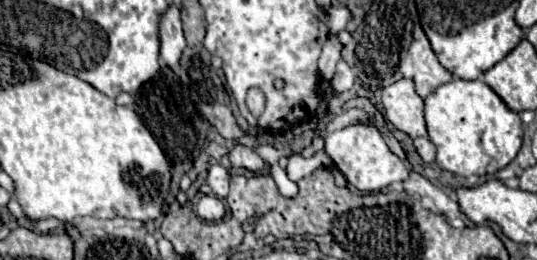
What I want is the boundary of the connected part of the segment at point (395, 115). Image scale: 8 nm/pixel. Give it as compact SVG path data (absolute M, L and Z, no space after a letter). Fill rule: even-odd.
M400 79L382 89L382 103L386 107L386 119L412 139L426 135L424 101L414 89L412 79Z

